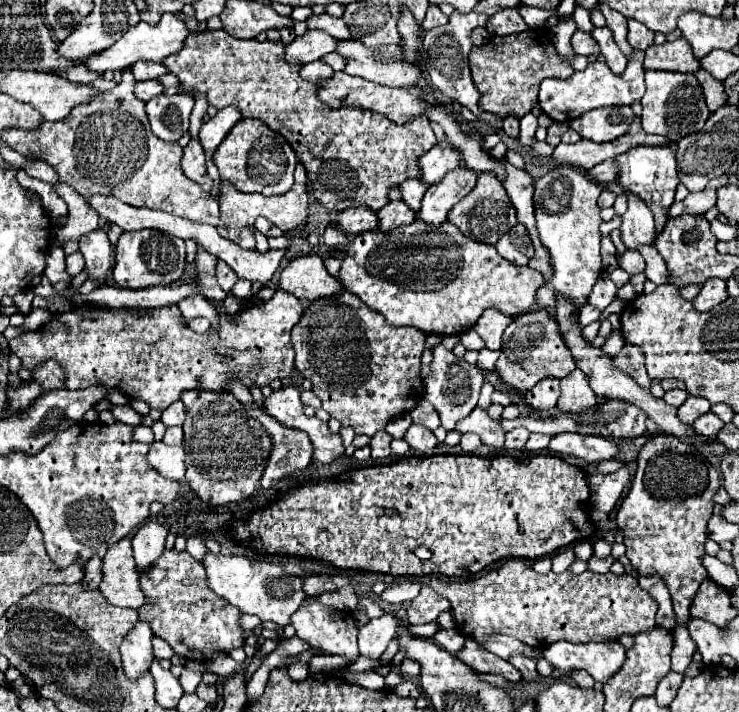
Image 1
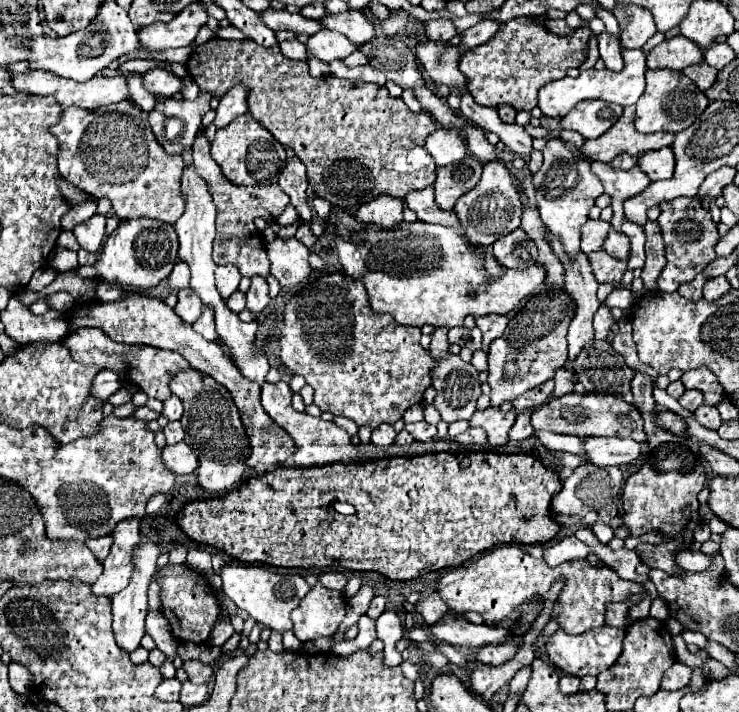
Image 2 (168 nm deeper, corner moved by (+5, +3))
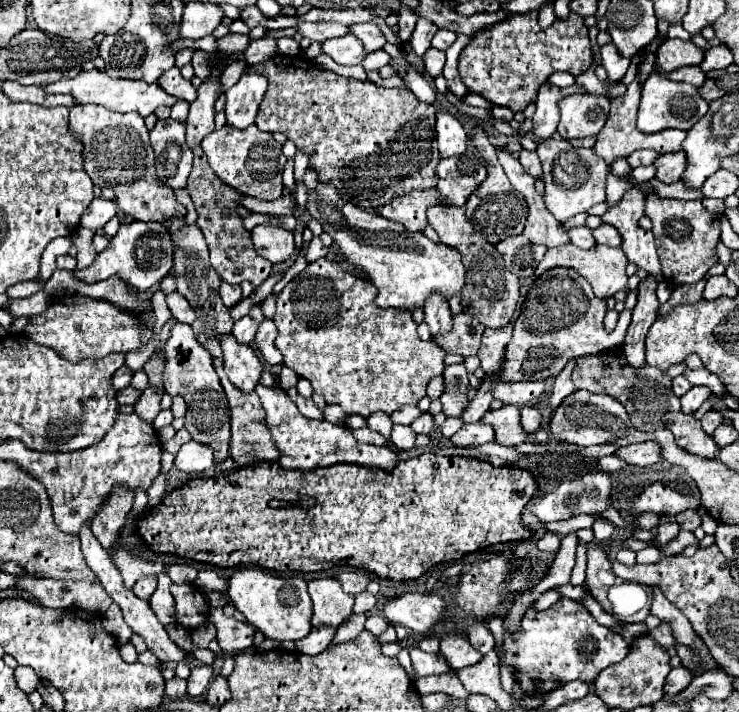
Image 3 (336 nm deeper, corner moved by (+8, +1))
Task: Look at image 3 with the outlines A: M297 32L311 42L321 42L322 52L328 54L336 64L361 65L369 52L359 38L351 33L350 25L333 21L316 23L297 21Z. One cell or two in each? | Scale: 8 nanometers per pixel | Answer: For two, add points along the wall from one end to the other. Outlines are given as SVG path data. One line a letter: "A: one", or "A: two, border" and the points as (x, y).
A: two, border (350, 33), (348, 32), (339, 37), (327, 38), (321, 42)

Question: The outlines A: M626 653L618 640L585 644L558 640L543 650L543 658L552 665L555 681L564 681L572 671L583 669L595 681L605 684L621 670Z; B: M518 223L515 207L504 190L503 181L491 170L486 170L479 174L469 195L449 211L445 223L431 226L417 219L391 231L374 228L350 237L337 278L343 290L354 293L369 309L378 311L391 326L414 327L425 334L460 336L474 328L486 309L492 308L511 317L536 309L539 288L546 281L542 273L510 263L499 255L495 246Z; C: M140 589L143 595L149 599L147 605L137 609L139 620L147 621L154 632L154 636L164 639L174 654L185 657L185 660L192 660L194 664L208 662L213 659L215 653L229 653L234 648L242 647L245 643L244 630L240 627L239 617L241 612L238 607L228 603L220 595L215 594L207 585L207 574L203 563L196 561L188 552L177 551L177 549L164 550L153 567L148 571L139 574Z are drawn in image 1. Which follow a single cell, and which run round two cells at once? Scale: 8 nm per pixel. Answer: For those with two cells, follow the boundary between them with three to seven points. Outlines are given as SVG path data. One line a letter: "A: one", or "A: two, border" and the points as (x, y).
A: one
B: two, border (447, 221), (451, 222), (468, 238), (494, 246)
C: one

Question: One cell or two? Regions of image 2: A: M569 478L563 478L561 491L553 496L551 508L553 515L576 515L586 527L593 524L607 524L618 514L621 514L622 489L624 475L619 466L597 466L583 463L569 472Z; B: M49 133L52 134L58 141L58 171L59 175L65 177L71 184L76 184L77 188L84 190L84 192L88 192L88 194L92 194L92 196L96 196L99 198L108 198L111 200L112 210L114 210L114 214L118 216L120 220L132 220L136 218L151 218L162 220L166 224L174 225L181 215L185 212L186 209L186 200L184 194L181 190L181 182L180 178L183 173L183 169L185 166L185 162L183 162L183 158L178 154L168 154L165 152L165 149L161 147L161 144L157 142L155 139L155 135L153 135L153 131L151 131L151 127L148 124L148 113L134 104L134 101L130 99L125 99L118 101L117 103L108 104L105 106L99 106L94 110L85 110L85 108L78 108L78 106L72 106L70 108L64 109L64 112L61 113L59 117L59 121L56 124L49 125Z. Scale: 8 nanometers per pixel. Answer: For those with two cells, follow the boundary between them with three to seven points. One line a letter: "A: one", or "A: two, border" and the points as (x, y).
A: one
B: one

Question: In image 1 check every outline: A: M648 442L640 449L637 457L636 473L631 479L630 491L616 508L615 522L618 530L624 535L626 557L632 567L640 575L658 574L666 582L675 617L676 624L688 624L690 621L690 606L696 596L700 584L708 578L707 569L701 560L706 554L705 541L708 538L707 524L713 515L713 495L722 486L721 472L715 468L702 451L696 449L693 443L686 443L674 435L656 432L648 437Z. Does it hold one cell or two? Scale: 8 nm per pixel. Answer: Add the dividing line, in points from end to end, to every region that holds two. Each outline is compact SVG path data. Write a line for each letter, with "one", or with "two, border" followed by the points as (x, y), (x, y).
A: one

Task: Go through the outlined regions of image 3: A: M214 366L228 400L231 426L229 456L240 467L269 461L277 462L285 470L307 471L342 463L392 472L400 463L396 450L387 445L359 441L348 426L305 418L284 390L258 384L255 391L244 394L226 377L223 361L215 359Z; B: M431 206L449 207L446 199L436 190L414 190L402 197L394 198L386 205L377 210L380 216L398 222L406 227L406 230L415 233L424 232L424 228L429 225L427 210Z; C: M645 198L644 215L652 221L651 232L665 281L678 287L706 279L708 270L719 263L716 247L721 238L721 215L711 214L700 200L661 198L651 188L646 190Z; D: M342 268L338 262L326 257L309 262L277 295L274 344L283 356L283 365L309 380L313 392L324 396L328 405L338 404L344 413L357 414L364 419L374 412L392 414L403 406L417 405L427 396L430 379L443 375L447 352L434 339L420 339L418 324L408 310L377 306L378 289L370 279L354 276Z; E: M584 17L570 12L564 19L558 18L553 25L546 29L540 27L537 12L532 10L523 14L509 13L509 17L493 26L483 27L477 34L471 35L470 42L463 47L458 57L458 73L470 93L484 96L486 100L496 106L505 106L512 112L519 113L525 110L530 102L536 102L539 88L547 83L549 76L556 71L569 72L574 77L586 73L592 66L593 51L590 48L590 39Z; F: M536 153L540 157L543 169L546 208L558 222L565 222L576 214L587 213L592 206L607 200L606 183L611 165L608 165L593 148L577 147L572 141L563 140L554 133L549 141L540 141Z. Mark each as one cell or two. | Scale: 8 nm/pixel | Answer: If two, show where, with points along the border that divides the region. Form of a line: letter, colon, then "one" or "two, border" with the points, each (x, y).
A: two, border (255, 391), (264, 410), (264, 423), (277, 449), (277, 461)
B: one
C: one
D: one
E: one
F: one

